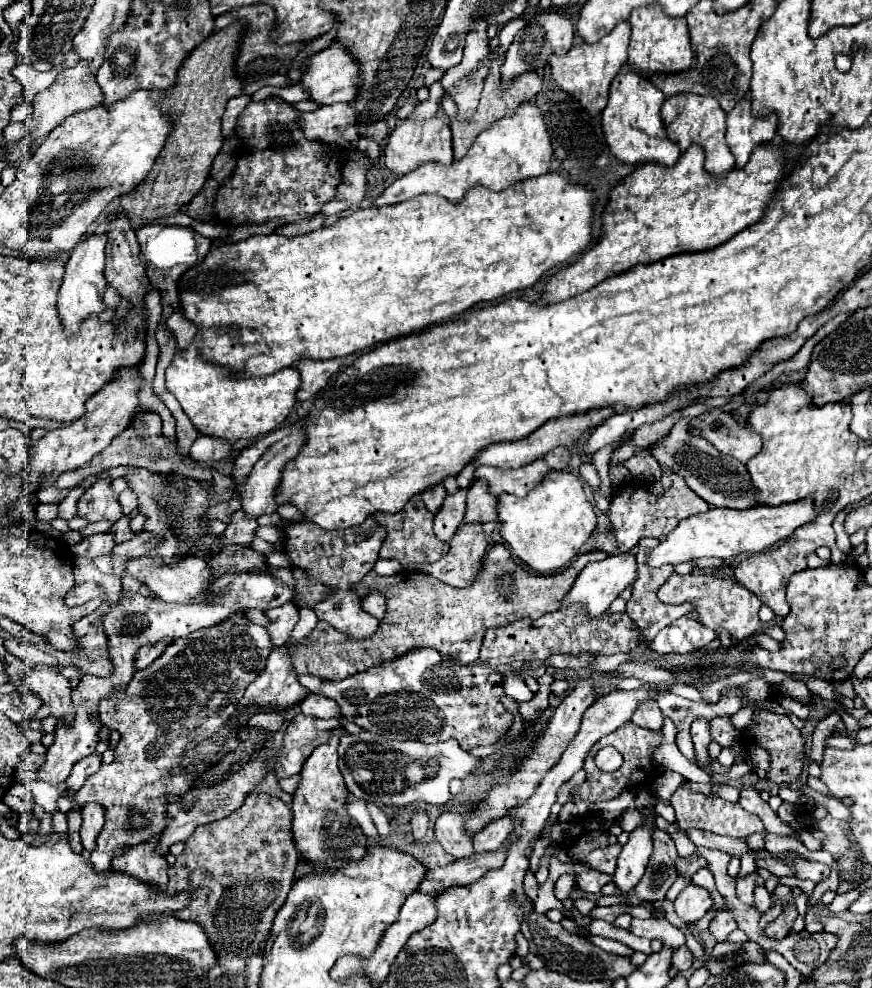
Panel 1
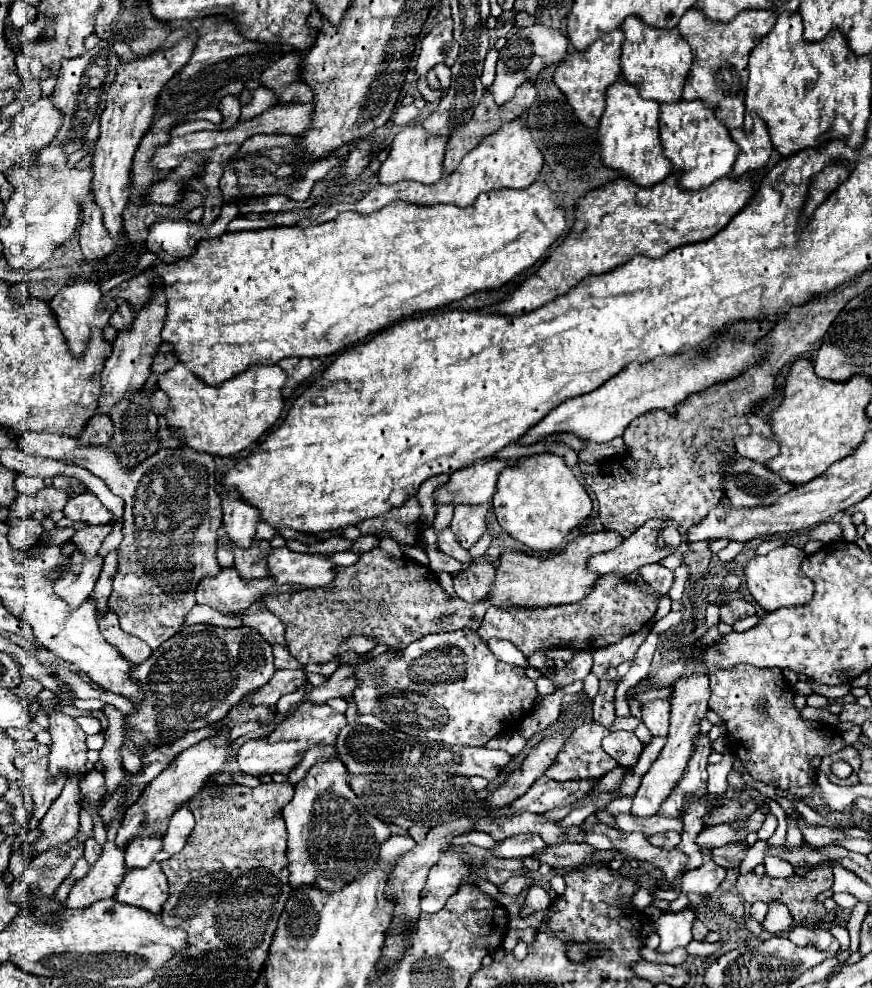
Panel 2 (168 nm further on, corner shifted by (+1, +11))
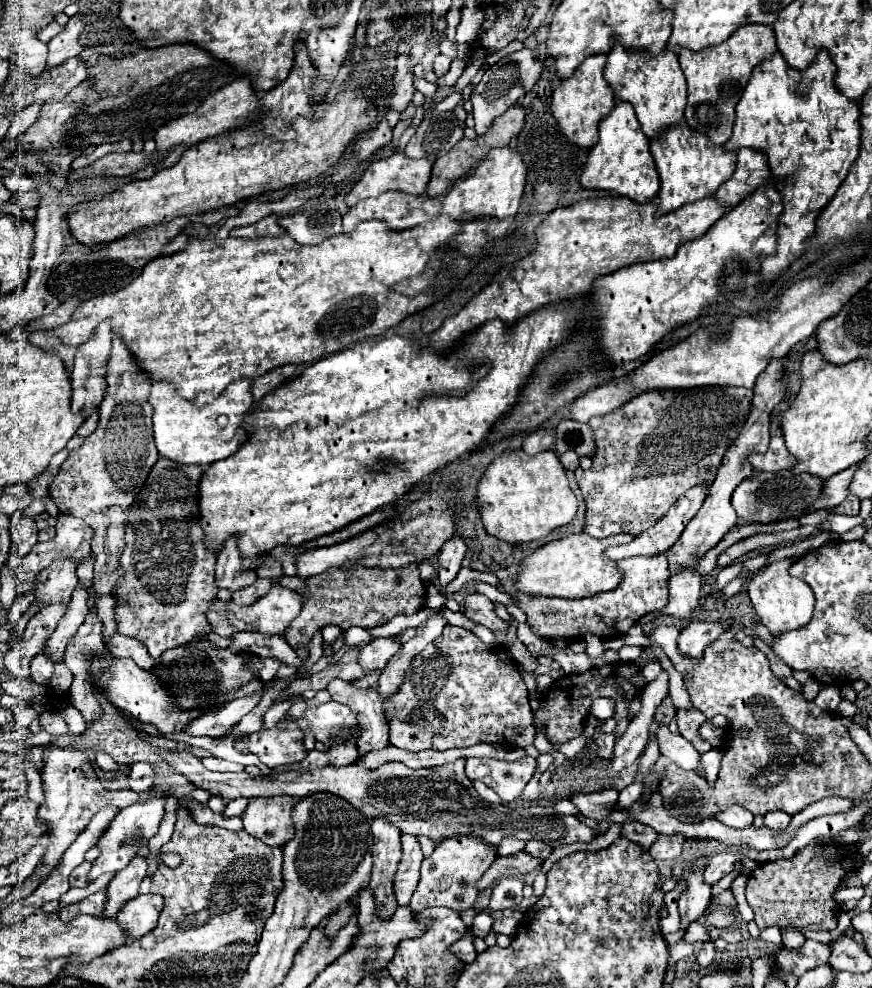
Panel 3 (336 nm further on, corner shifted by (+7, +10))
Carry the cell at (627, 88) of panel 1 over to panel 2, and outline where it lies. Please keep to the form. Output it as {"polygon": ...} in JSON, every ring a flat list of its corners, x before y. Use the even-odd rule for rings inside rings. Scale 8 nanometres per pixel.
{"polygon":[[619,77,609,89,605,97,605,113,599,121,599,143,603,161,607,167,623,171,637,185,651,187,663,181,671,173,671,161,663,155,663,145,659,139,659,103,645,101,639,95,639,89,629,81]]}

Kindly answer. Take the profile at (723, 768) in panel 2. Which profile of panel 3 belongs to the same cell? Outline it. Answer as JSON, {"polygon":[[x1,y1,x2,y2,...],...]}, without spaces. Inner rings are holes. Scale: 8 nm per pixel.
{"polygon":[[731,806,729,810,723,810,717,820,731,828,747,828,753,824,753,814,749,814,749,810,743,810,741,806]]}

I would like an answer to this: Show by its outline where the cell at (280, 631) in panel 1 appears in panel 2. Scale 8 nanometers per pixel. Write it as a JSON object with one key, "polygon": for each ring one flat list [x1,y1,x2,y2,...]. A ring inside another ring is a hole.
{"polygon":[[263,603,251,605,245,613,247,613,243,615,245,625,251,625,253,629,257,629,271,645,275,643,285,645,285,623,275,613,271,613]]}

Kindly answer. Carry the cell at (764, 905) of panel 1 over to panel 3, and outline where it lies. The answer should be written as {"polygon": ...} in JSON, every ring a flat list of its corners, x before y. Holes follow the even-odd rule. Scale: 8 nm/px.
{"polygon":[[783,930,783,944,787,950,799,950,805,944,805,936,799,932,793,932,793,930,789,930,789,932]]}

